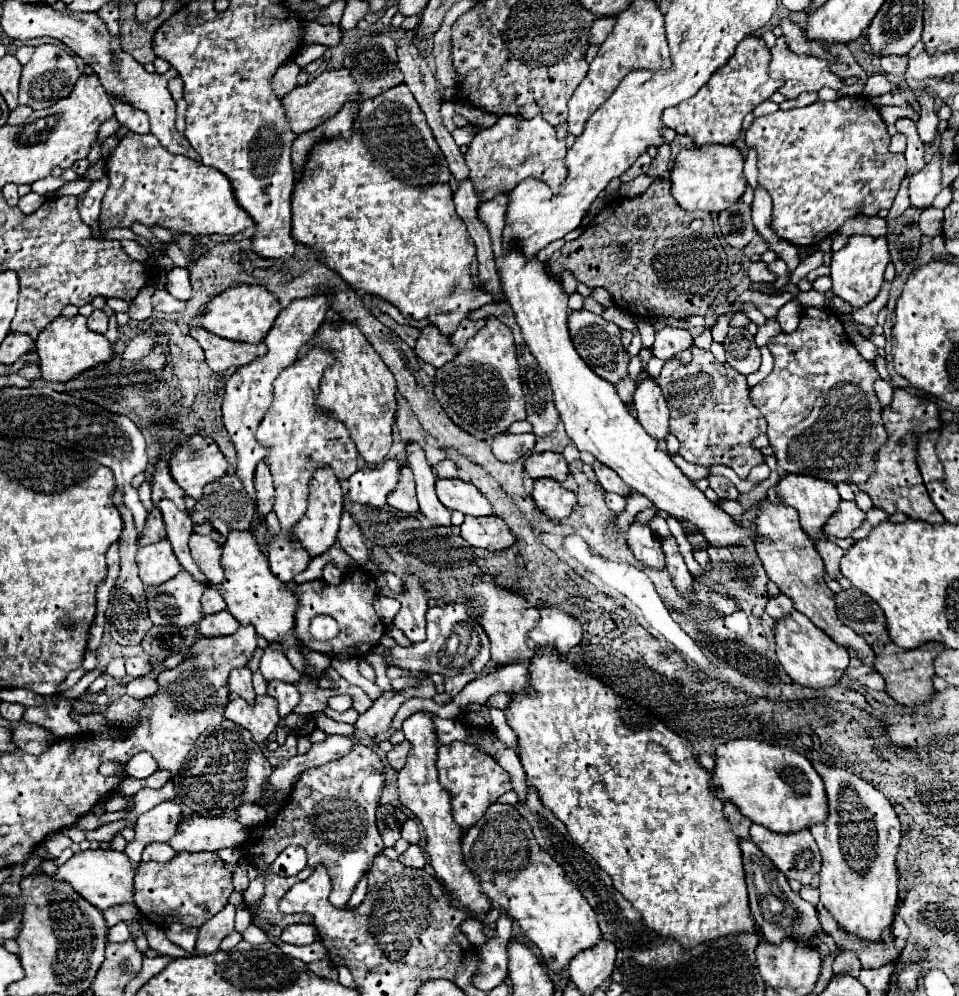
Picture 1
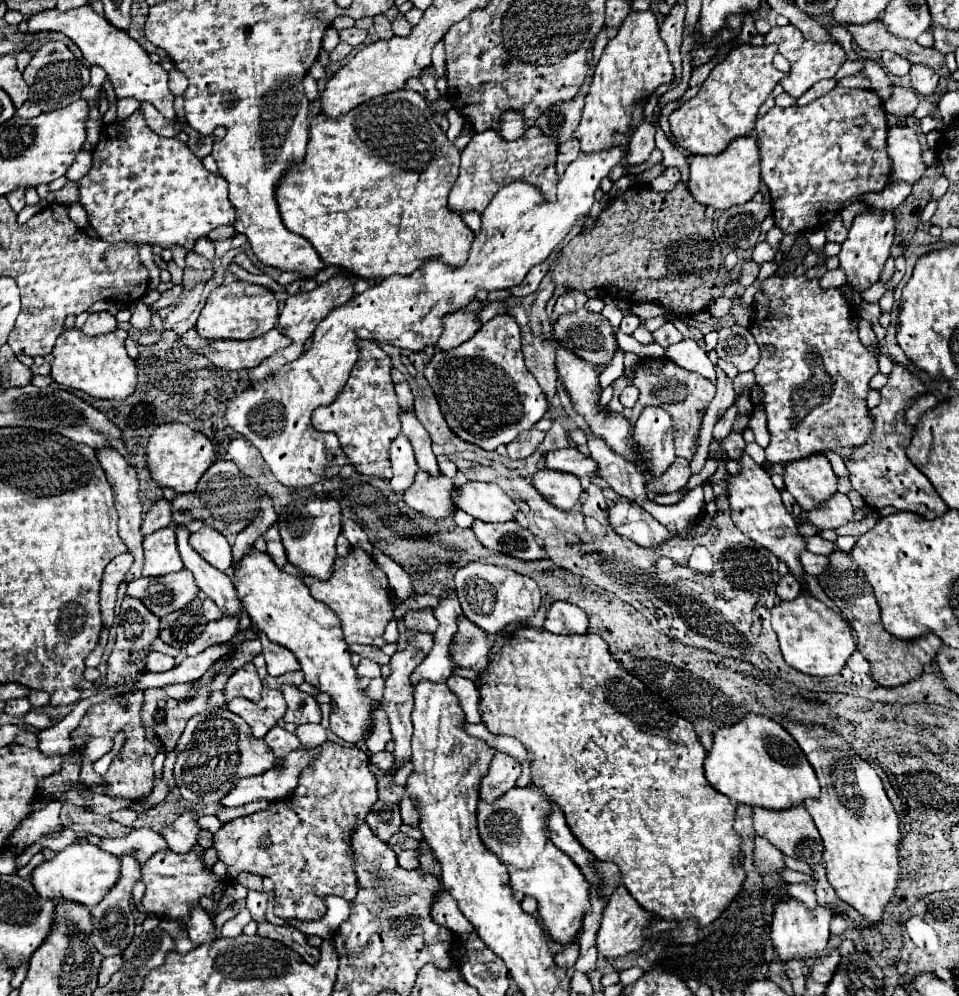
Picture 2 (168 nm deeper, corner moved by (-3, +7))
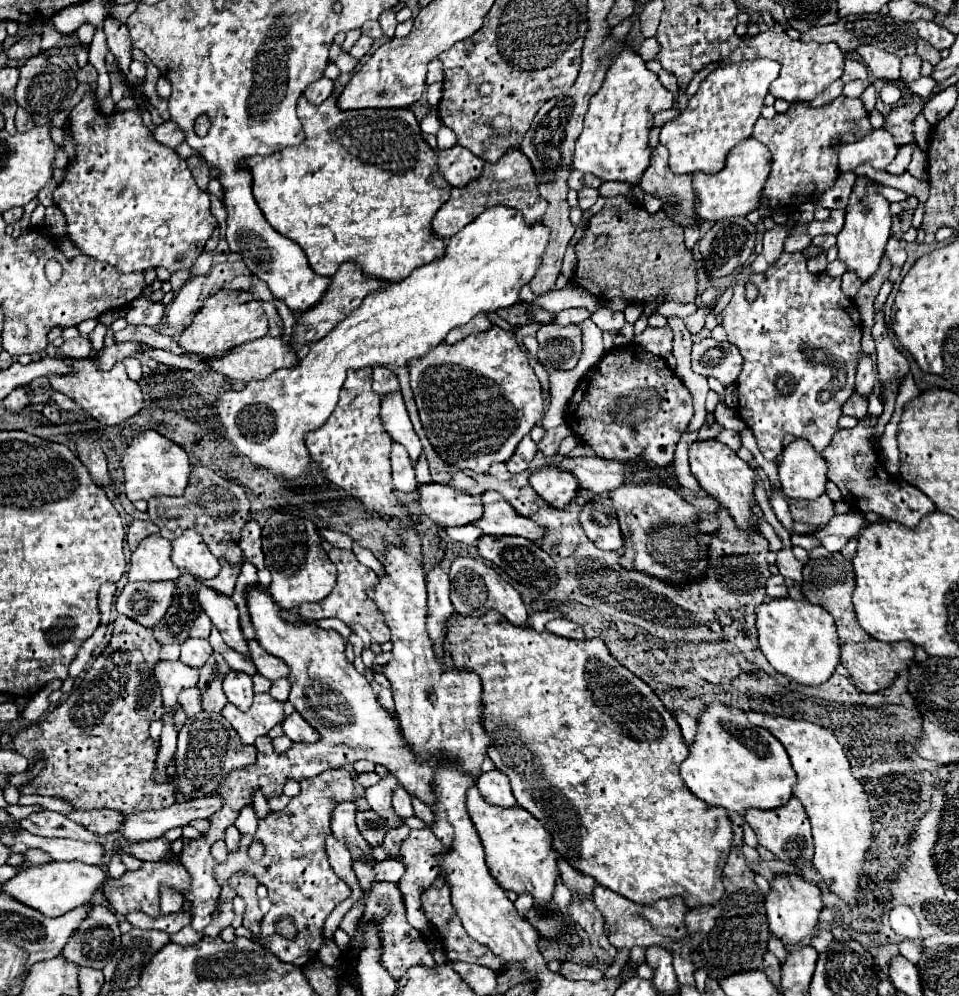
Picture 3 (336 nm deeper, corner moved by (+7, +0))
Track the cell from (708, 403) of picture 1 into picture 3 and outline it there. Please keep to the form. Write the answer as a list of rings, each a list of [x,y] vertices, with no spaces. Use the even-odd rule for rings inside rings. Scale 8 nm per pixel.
[[[637,343],[615,347],[603,355],[603,359],[579,381],[565,411],[565,423],[573,429],[581,443],[589,445],[597,457],[615,461],[647,461],[667,467],[673,463],[673,451],[681,433],[687,429],[693,417],[693,403],[687,387],[669,369],[665,359],[651,355]]]

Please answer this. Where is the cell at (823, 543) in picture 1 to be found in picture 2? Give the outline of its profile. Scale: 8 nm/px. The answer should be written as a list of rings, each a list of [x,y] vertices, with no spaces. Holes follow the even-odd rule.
[[[815,534],[815,536],[809,536],[807,538],[807,550],[809,552],[815,552],[815,554],[829,556],[835,550],[835,544],[829,542],[829,540],[825,540],[825,538],[821,538],[819,534]]]

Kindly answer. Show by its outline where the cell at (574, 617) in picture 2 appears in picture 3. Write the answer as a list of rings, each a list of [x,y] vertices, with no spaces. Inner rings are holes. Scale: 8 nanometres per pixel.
[[[553,619],[553,621],[549,621],[547,631],[557,633],[557,635],[567,637],[567,639],[585,639],[585,633],[583,633],[581,625],[573,623],[569,619]]]

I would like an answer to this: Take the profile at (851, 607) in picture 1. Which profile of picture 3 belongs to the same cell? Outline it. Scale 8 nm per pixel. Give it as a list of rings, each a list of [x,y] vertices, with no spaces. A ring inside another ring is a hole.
[[[815,547],[809,551],[809,561],[803,565],[803,583],[801,591],[805,599],[811,603],[823,607],[835,621],[837,637],[841,643],[841,665],[849,671],[849,677],[853,679],[855,687],[865,693],[877,693],[885,689],[893,679],[907,667],[905,661],[913,659],[915,645],[911,641],[899,641],[899,643],[881,643],[869,637],[861,625],[855,619],[851,595],[855,589],[855,573],[849,559],[845,559],[841,553],[829,553],[825,547]]]

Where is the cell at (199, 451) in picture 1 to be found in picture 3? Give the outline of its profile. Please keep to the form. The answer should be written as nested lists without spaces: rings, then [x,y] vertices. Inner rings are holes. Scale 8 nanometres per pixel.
[[[153,429],[143,431],[125,447],[125,451],[121,453],[121,467],[123,467],[125,495],[129,501],[139,501],[139,499],[147,501],[157,495],[179,497],[185,491],[191,473],[191,463],[185,449],[165,439]]]

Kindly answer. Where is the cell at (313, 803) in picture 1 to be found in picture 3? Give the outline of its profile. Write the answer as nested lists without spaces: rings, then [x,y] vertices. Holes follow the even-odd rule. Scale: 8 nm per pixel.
[[[329,769],[317,777],[303,779],[301,793],[293,797],[283,811],[271,813],[259,821],[255,835],[241,835],[239,849],[229,853],[227,861],[219,863],[215,869],[219,885],[225,885],[231,873],[245,871],[267,887],[273,907],[261,921],[261,943],[285,963],[303,967],[317,959],[317,953],[323,945],[325,919],[341,901],[351,895],[349,885],[333,873],[325,853],[325,837],[331,829],[331,811],[335,801],[339,803],[343,799],[355,799],[353,779],[345,769]],[[253,841],[261,841],[265,847],[265,855],[259,861],[253,861],[247,853]],[[283,915],[289,915],[295,921],[299,931],[295,941],[289,941],[275,931],[275,923]]]

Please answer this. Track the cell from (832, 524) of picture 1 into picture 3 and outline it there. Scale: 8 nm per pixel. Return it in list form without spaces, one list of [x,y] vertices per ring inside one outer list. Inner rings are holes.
[[[825,493],[821,497],[817,497],[817,499],[811,499],[811,501],[805,501],[805,499],[795,501],[795,499],[789,499],[785,495],[785,501],[789,505],[789,511],[791,511],[793,519],[809,523],[809,525],[823,527],[835,515],[833,513],[833,501]]]

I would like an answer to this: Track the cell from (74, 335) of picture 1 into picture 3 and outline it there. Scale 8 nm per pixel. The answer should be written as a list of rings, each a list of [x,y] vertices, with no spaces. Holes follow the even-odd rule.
[[[77,359],[73,361],[73,365],[77,365],[77,373],[73,373],[73,377],[49,377],[51,387],[81,405],[93,419],[101,421],[103,425],[119,425],[143,409],[141,387],[129,379],[123,365],[115,365],[105,373],[93,369],[93,365],[89,365],[89,359]]]

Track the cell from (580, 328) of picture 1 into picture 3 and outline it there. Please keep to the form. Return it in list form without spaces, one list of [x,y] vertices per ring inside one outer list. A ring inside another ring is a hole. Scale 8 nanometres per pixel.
[[[543,325],[535,337],[539,341],[537,359],[547,371],[575,369],[583,347],[581,329],[577,325]]]

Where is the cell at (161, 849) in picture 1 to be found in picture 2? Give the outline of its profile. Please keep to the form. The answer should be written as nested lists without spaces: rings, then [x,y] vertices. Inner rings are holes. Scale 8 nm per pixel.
[[[137,828],[129,836],[123,836],[123,838],[101,840],[99,846],[107,850],[109,854],[119,854],[119,856],[123,856],[127,850],[133,850],[139,862],[147,862],[153,854],[167,850],[167,842],[163,840],[163,836],[149,828]]]

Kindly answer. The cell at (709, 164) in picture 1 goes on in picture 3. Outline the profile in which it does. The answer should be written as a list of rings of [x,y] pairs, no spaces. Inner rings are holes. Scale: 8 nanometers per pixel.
[[[753,137],[745,139],[743,143],[739,143],[729,153],[725,169],[721,173],[715,173],[715,175],[693,173],[693,191],[697,195],[697,213],[699,213],[699,217],[703,217],[705,221],[719,221],[719,219],[727,219],[727,217],[745,217],[747,213],[759,209],[763,187],[765,187],[765,181],[767,181],[769,173],[771,173],[771,153],[769,153],[769,149],[763,143],[757,143]]]

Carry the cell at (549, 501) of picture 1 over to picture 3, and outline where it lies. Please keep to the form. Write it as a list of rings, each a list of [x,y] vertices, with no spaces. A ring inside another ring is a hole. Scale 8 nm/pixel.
[[[545,467],[531,473],[529,483],[547,503],[557,509],[563,509],[567,503],[571,503],[579,489],[577,479],[559,467]]]

